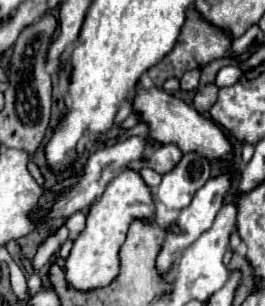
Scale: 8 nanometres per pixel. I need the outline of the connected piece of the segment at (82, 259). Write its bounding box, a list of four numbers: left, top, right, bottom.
[65,169,155,289]

